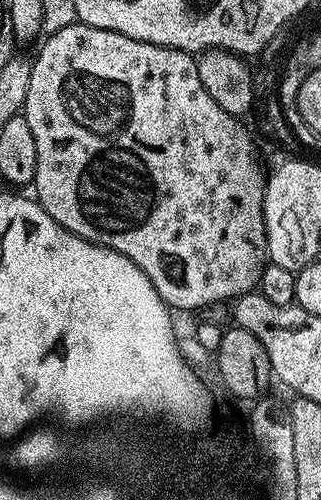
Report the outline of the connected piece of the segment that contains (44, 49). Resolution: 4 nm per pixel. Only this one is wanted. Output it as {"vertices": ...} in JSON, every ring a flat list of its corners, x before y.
{"vertices":[[78,22,50,33,46,39,38,45,39,54,30,65,29,90,25,94,21,114,29,122,29,130,33,130,33,142,37,142,37,174,33,196,49,214,49,218,81,238,125,254,125,258,129,258,151,279,157,294,172,310,202,310,210,304,231,302,247,292,256,291,263,269,269,263,263,217,265,172,259,169,251,136,243,129,244,121,221,110,221,106,217,106,217,102,213,102,213,98,209,98,201,86,196,57,189,52,141,42,137,38,125,38,125,34]]}

